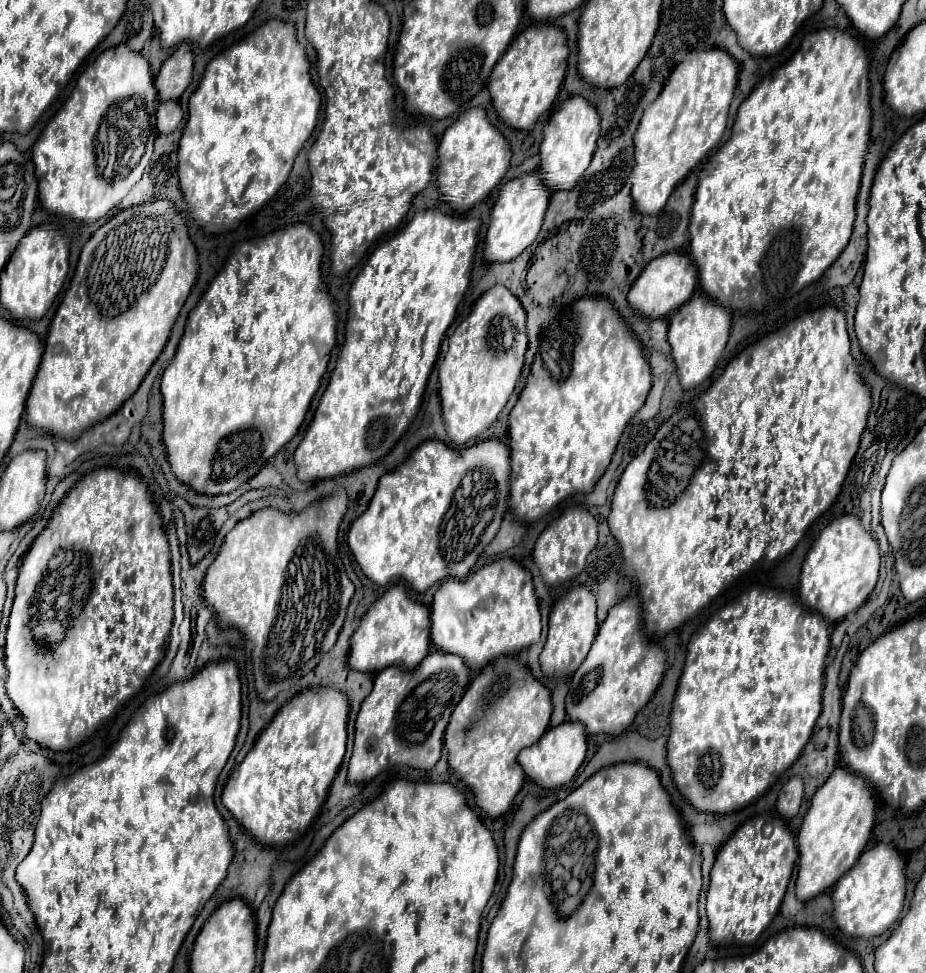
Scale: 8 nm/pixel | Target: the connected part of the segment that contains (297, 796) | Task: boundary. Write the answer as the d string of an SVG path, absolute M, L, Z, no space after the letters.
M311 688L291 698L273 718L273 722L259 734L255 746L245 760L231 772L223 788L223 806L237 818L237 822L263 846L287 846L301 838L323 802L327 800L329 786L339 770L347 750L347 696L339 690Z

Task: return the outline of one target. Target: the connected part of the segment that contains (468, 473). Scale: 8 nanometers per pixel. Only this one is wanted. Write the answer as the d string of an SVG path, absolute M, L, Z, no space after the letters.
M427 440L423 442L395 472L389 472L389 474L383 474L381 480L379 480L379 486L369 502L369 508L365 510L365 514L361 514L349 528L349 534L347 534L347 542L349 542L349 548L355 556L355 560L359 562L363 574L373 580L375 584L389 584L389 582L395 582L395 580L405 580L413 590L417 592L425 592L429 586L433 586L435 582L439 580L445 580L449 576L453 578L465 578L471 570L471 566L475 564L475 560L479 558L479 554L483 552L483 548L493 540L493 536L497 534L499 526L501 526L501 520L503 520L503 514L507 510L507 496L509 496L509 446L503 444L501 440L483 440L471 448L463 448L461 452L455 452L453 448L445 446L441 440Z

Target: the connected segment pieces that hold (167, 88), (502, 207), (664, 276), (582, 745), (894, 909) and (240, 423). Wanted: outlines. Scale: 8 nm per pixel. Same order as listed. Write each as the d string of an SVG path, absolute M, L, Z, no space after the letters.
M183 42L161 66L155 88L159 92L161 100L179 100L179 96L185 92L185 88L191 82L193 72L193 54L191 46Z
M537 172L523 174L519 178L509 180L501 188L499 198L491 210L491 220L489 220L489 228L485 236L485 260L487 262L511 262L525 248L529 248L543 226L543 216L545 216L549 198L551 198L551 192L541 182Z
M669 252L669 254L657 256L645 266L643 274L633 282L627 300L641 316L665 318L691 298L695 284L697 284L697 270L693 260L685 252Z
M565 720L563 724L549 728L543 734L543 738L535 742L535 746L521 750L517 762L535 784L539 784L541 788L555 788L567 784L575 776L575 772L585 760L585 754L587 754L587 734L583 730L583 724Z
M875 844L841 876L833 888L833 920L849 936L873 938L883 934L901 914L905 900L905 864L891 844Z
M309 224L285 226L266 236L243 241L234 247L225 268L215 276L209 290L201 296L197 306L191 310L177 354L163 372L161 394L163 394L163 444L167 448L167 460L171 464L173 474L183 484L191 486L195 492L217 496L217 494L237 490L241 484L253 478L259 472L259 468L299 432L299 426L303 424L309 404L315 392L319 390L321 378L327 370L327 362L335 346L335 330L337 330L333 298L321 280L321 254L323 254L323 244L319 236L309 228Z

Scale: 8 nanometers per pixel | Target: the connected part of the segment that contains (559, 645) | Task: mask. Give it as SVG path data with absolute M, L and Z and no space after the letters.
M577 586L571 592L567 592L561 600L557 600L549 614L549 634L539 656L543 674L557 680L569 680L585 660L597 632L599 626L595 616L595 596L587 586Z

